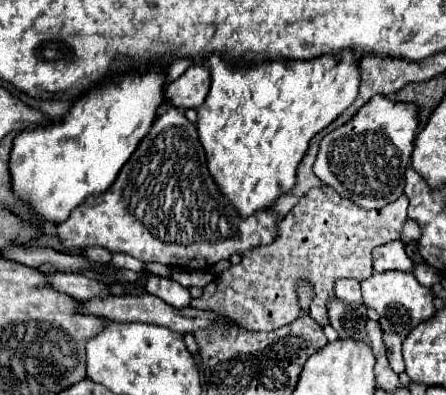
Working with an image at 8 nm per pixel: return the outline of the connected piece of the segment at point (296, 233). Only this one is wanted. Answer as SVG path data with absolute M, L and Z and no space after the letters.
M317 186L277 224L277 236L271 244L243 252L241 264L227 268L207 284L203 294L191 300L191 306L225 314L247 330L269 332L299 316L297 288L301 282L307 282L315 292L309 316L319 326L327 326L327 302L335 300L335 280L355 278L363 282L371 278L373 248L391 240L401 240L407 208L407 196L399 196L381 210L363 210L355 202L341 198L331 186Z

